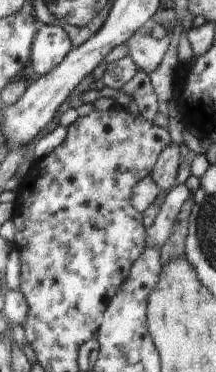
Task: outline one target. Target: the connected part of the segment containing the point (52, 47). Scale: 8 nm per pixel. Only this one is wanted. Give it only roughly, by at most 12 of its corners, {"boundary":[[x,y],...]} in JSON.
{"boundary":[[41,25],[30,71],[48,76],[75,48],[67,30]]}

